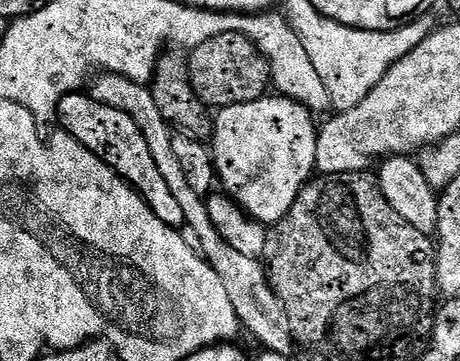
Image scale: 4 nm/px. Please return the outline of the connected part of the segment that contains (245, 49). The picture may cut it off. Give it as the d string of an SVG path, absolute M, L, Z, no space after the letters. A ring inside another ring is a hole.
M218 34L218 38L210 38L210 42L202 42L202 46L189 51L189 82L194 94L198 96L209 110L219 110L226 106L238 106L242 102L254 102L269 95L273 83L272 68L265 56L260 55L258 46L250 42L242 34Z

